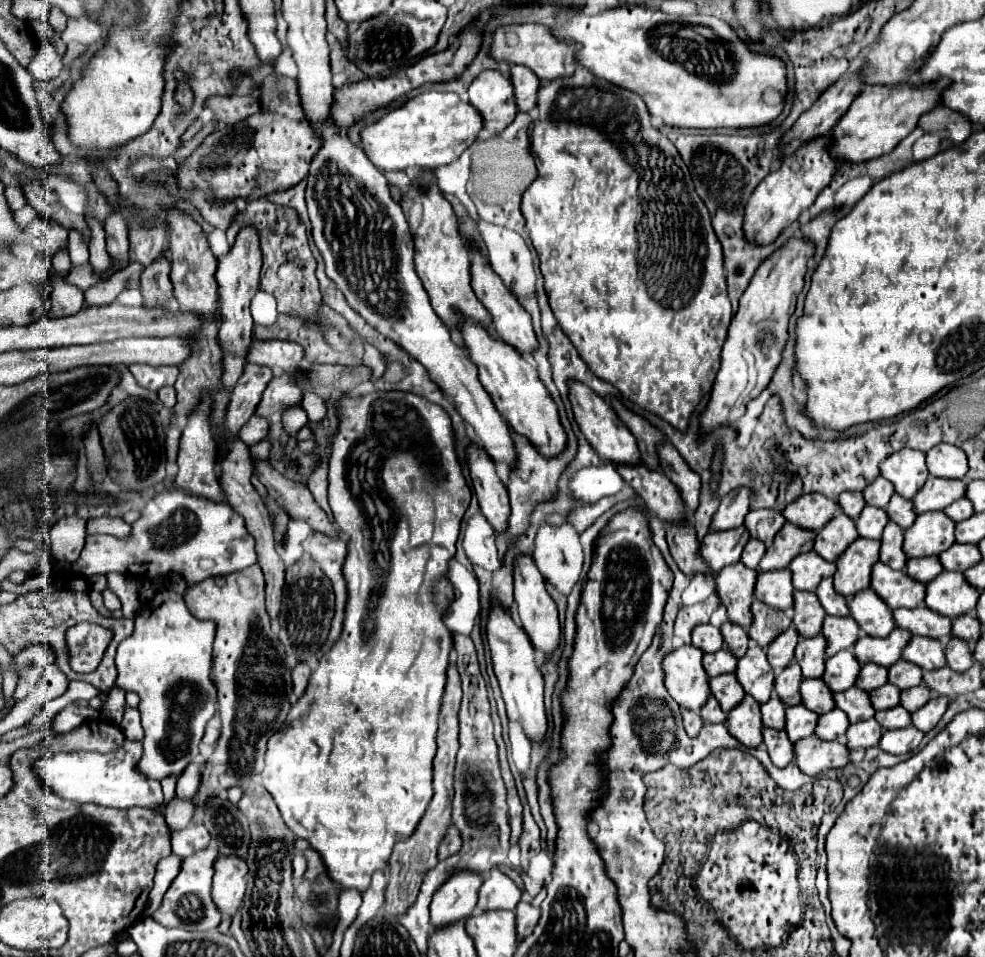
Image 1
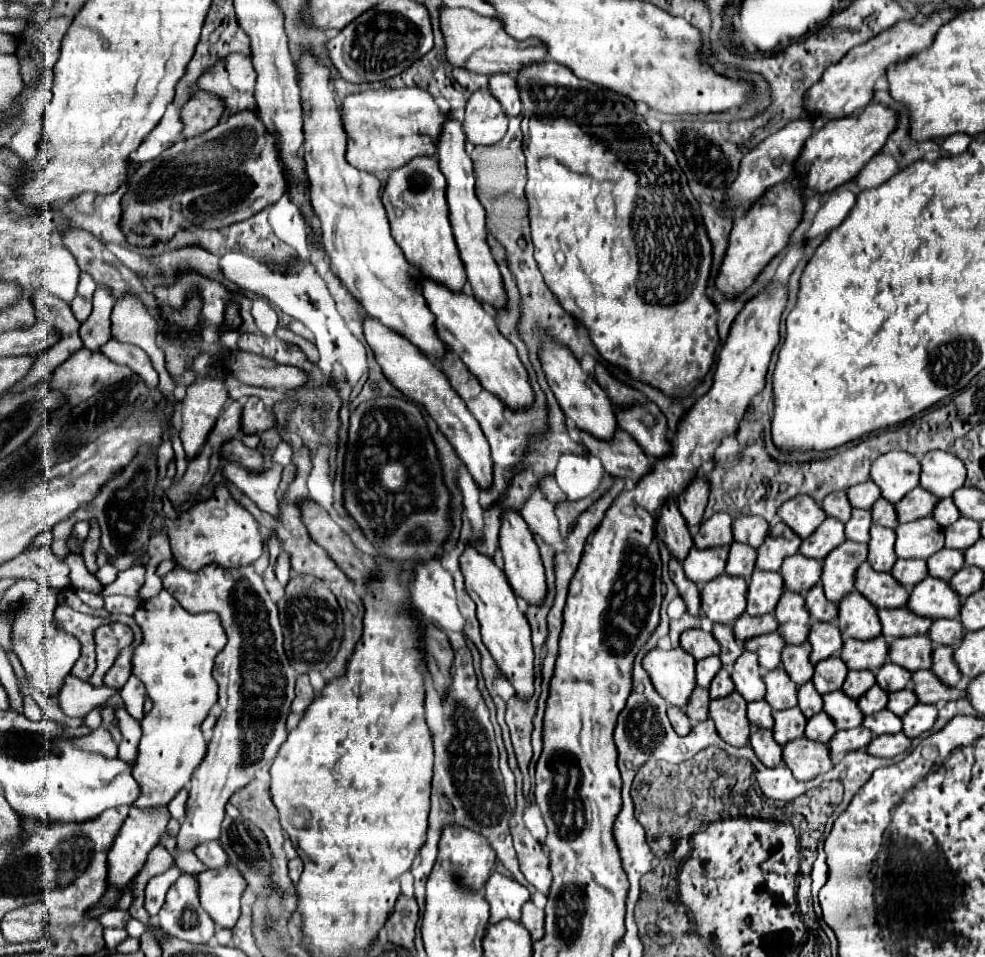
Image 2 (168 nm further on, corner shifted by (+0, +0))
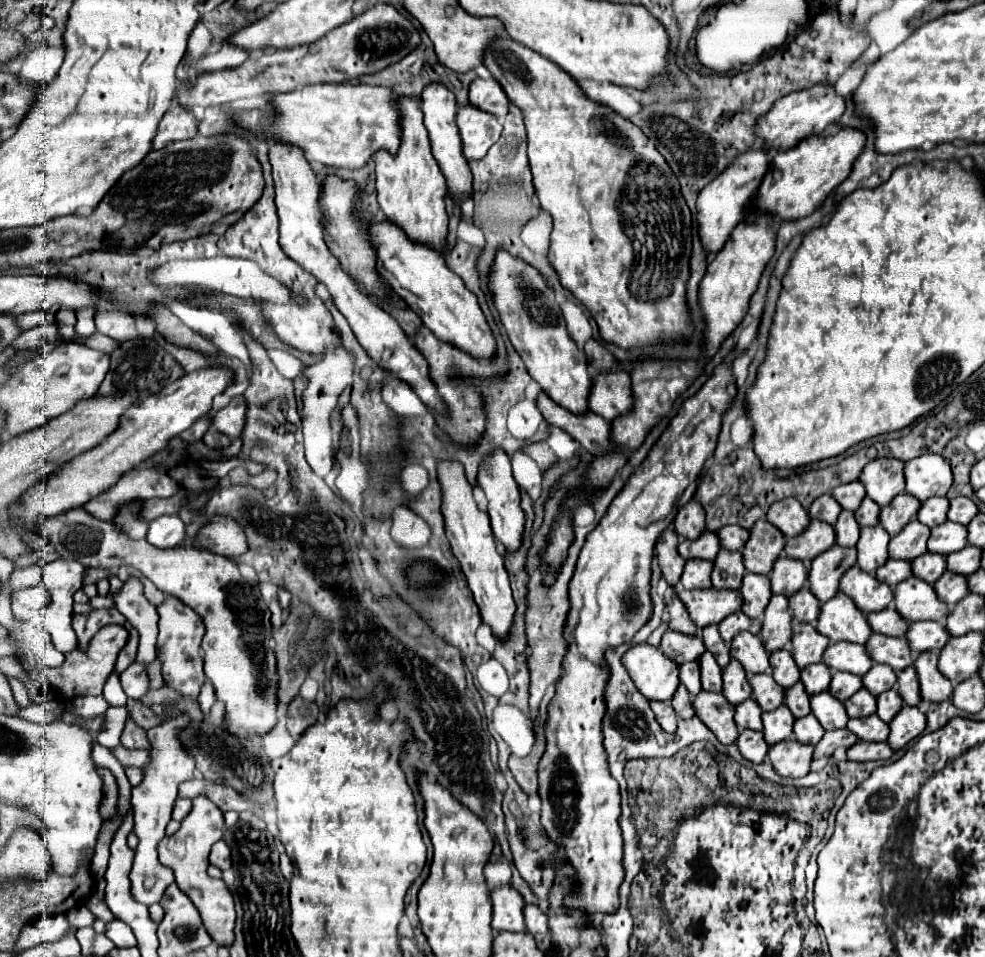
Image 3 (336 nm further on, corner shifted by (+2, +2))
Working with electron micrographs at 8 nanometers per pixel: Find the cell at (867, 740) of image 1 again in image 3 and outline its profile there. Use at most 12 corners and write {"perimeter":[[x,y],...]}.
{"perimeter":[[848,728],[832,730],[814,748],[814,758],[832,756],[836,748],[850,748],[856,736]]}

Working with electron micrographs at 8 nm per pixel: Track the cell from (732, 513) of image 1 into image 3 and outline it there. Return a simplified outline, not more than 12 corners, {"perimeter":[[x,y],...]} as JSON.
{"perimeter":[[706,530],[694,542],[680,542],[684,560],[714,560],[720,552],[716,532]]}

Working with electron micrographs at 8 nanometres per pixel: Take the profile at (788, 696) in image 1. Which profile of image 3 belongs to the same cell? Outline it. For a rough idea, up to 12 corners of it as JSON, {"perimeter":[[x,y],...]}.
{"perimeter":[[752,674],[748,682],[762,712],[782,704],[784,688],[770,674]]}

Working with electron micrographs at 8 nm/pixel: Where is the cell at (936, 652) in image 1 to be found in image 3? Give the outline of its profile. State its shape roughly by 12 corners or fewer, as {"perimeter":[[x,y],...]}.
{"perimeter":[[872,634],[868,656],[894,672],[912,664],[906,638]]}

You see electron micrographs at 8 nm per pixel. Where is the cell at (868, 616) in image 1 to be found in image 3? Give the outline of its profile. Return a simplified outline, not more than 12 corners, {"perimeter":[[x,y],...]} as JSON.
{"perimeter":[[836,594],[820,604],[816,630],[830,642],[866,644],[866,616]]}

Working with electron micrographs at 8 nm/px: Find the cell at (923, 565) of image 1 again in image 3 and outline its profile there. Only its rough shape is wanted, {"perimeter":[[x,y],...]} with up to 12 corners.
{"perimeter":[[888,558],[876,578],[890,588],[910,578],[910,562]]}

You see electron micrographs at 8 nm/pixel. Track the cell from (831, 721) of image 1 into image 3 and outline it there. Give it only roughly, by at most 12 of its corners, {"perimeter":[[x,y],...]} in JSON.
{"perimeter":[[814,716],[794,722],[794,738],[816,746],[824,736]]}

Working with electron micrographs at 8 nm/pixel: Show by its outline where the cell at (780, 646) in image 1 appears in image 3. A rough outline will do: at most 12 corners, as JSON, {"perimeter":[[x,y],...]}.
{"perimeter":[[740,632],[730,656],[746,672],[770,672],[760,636]]}

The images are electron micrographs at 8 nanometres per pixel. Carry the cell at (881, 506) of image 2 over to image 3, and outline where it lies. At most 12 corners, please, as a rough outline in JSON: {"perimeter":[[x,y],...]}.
{"perimeter":[[864,498],[854,512],[860,526],[876,526],[880,506]]}

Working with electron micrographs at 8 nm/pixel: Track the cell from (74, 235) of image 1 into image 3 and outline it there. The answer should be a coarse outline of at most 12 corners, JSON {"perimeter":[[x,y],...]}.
{"perimeter":[[76,312],[76,336],[88,338],[96,334],[94,312]]}

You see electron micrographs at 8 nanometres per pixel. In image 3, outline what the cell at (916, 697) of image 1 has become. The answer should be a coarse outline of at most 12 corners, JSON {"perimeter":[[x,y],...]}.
{"perimeter":[[894,690],[876,696],[878,718],[890,722],[902,708]]}

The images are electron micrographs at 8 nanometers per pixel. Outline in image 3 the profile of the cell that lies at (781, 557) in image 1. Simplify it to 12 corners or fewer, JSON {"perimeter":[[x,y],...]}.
{"perimeter":[[764,518],[742,548],[746,572],[768,576],[786,538]]}

